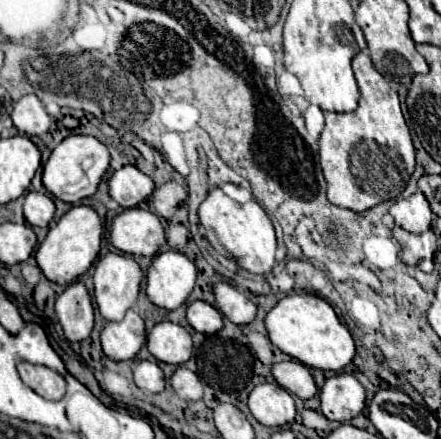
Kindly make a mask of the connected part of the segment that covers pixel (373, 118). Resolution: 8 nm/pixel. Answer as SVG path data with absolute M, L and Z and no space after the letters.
M366 49L352 59L352 69L360 87L358 109L352 113L326 113L326 127L320 135L320 167L324 167L330 203L366 211L404 191L414 171L414 145L398 93L374 69Z

